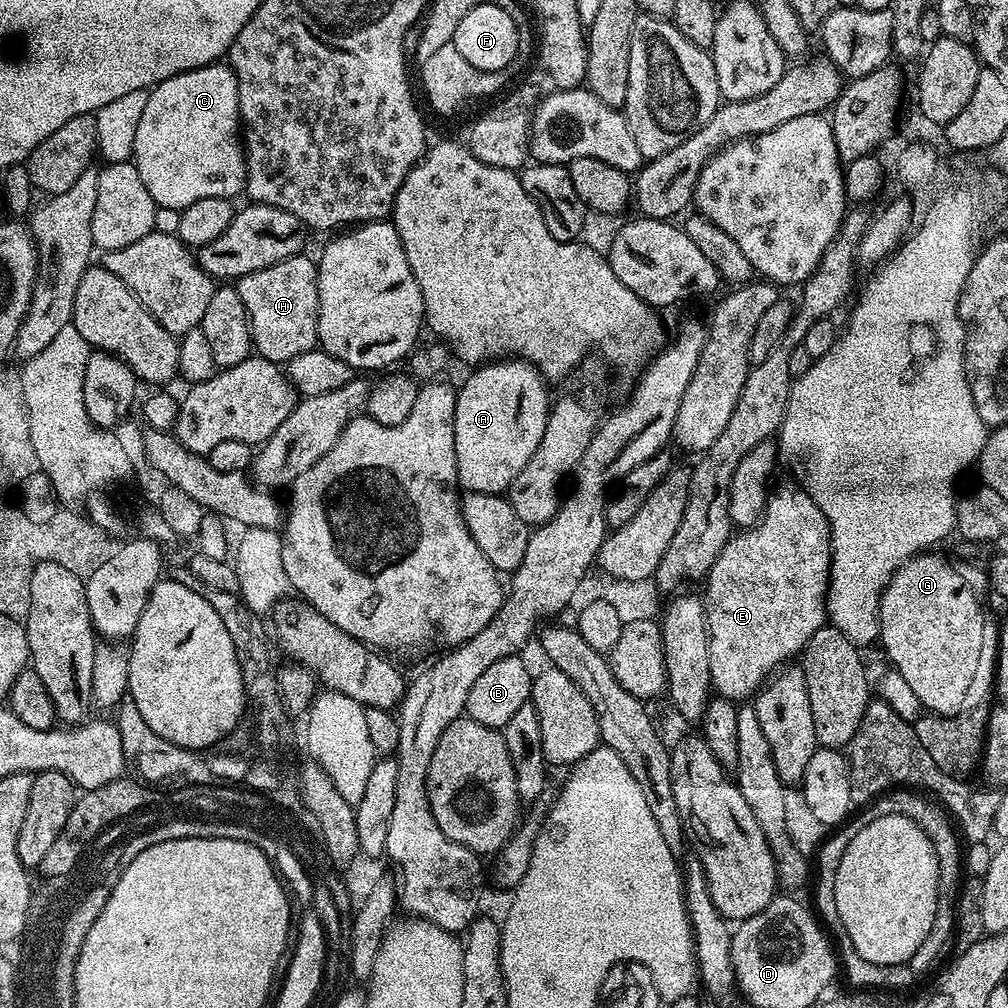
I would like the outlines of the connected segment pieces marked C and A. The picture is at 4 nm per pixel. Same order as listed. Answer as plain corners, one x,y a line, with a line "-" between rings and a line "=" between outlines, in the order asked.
217,62
166,78
151,89
146,110
139,119
134,163
159,207
179,210
198,198
236,198
244,192
244,149
238,110
238,82
227,63
=
501,358
473,372
456,394
456,478
459,487
468,492
504,494
542,442
550,411
549,385
530,361
519,358

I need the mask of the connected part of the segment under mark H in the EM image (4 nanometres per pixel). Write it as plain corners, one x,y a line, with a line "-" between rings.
301,254
286,258
266,270
241,276
235,281
236,293
242,298
242,306
246,306
255,351
264,359
284,366
298,354
317,347
316,331
320,313
317,267
313,257
311,260
308,254

